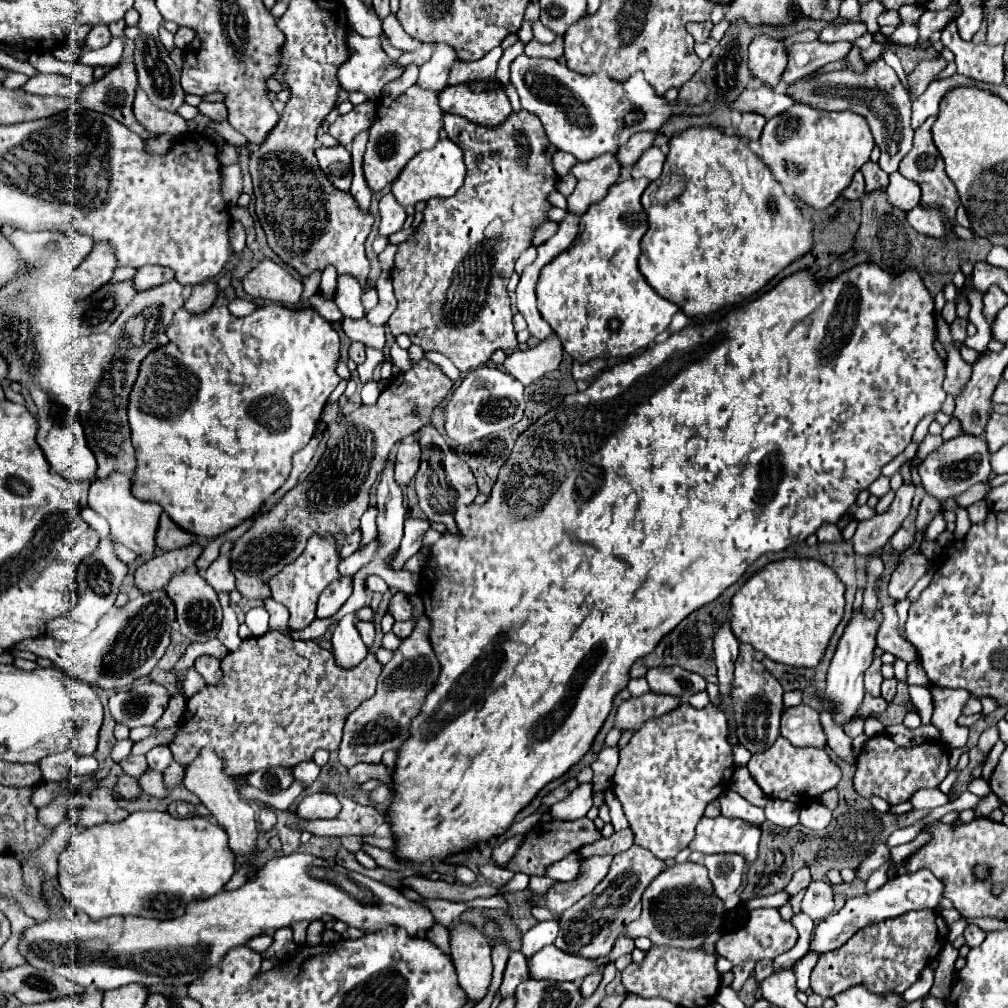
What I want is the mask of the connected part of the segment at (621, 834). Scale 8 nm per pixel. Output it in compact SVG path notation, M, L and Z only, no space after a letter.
M623 828L619 832L613 832L609 838L601 838L593 844L587 844L583 848L579 848L579 856L583 854L583 858L589 858L593 854L619 854L627 848L633 846L633 840L635 840L635 834L631 828Z

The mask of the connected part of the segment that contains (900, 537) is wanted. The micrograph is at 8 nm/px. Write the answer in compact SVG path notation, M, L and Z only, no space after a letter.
M899 528L899 530L891 536L889 544L891 544L891 548L893 548L893 550L903 552L905 548L909 548L909 546L913 544L913 534L909 534L905 528Z

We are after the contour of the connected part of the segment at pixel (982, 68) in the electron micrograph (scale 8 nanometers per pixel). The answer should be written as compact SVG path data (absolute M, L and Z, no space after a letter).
M951 20L941 30L941 42L955 54L957 72L975 80L1001 84L1005 77L1003 63L1004 45L989 46L984 43L984 50L977 50L971 42L965 42L959 36L955 20Z

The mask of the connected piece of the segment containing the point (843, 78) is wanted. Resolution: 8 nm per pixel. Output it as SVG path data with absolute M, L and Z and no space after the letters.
M877 58L863 74L855 74L851 70L829 72L817 76L817 80L809 80L805 84L789 88L787 94L811 106L827 106L827 110L853 110L857 114L863 114L869 120L869 128L875 134L875 142L881 148L879 166L887 174L893 174L901 158L911 150L911 136L913 136L913 130L909 128L911 98L905 86L901 84L899 76L895 74L895 70L887 66L883 58Z

